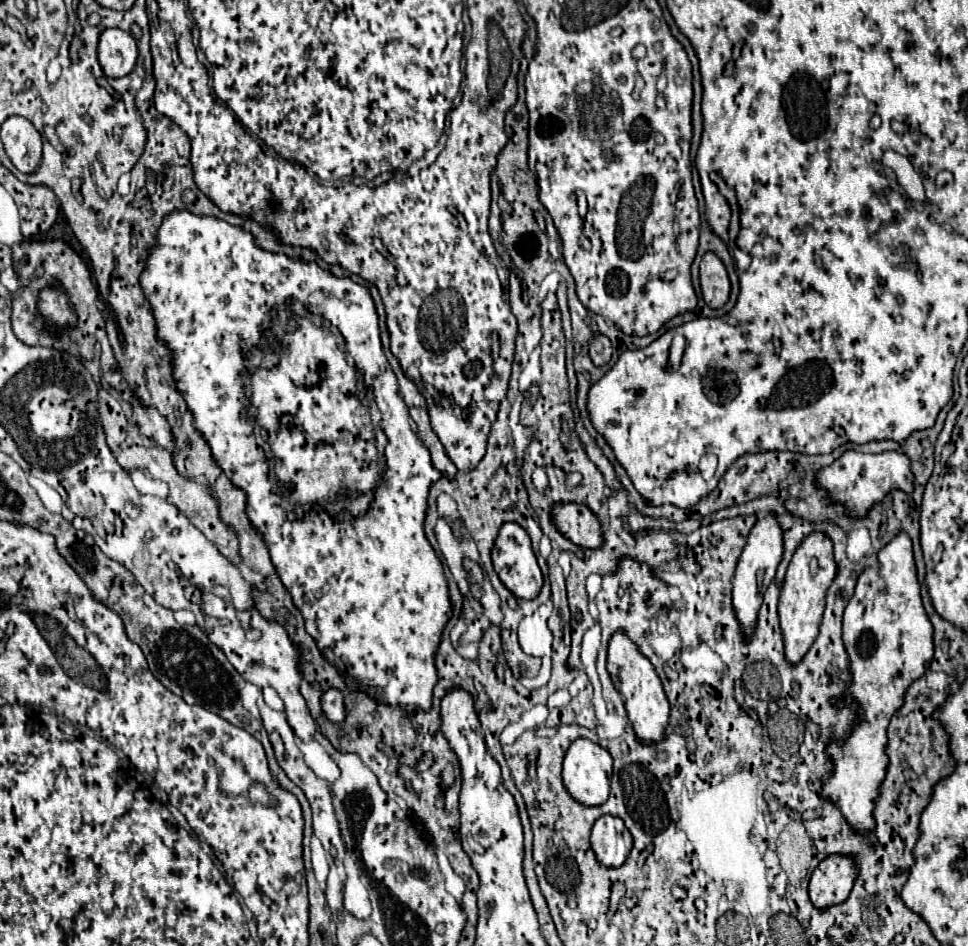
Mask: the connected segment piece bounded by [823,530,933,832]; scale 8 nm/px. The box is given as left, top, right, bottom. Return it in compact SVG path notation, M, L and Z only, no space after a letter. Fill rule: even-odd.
M901 530L879 550L877 566L867 566L859 574L855 592L843 614L843 642L853 674L849 694L861 704L863 716L845 744L831 744L827 748L833 760L833 772L823 784L823 796L839 806L853 828L867 832L873 830L873 800L887 770L885 730L891 716L903 706L909 684L927 672L933 658L933 626L921 604L907 532Z

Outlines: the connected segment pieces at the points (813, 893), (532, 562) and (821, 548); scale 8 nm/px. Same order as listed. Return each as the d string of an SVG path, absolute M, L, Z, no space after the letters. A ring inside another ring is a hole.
M827 856L813 870L809 896L817 908L827 908L847 900L857 878L857 860L853 856Z
M505 522L499 530L499 536L495 540L495 546L491 550L491 560L493 560L493 568L499 574L501 582L519 598L531 600L539 594L541 586L543 586L543 574L541 568L537 564L535 552L531 548L531 538L527 534L525 528L521 528L515 522Z
M811 532L803 540L803 544L797 548L797 552L793 554L787 576L783 580L781 598L779 598L781 600L779 618L781 618L783 636L785 636L785 656L789 662L799 662L807 654L815 636L819 634L819 624L821 624L821 616L825 610L825 592L833 578L835 578L833 542L823 532ZM813 556L819 560L819 572L815 576L809 572L809 560Z

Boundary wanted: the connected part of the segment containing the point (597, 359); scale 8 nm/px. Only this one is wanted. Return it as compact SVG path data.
M597 336L597 338L593 338L591 344L589 344L589 356L591 356L591 362L593 362L595 366L607 364L607 362L611 360L611 352L613 352L611 342L609 342L609 338L605 338L605 336Z

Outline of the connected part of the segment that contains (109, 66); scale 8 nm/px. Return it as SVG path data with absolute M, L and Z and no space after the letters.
M107 28L99 36L97 58L105 76L127 76L137 60L137 44L127 32L121 32L119 28Z

